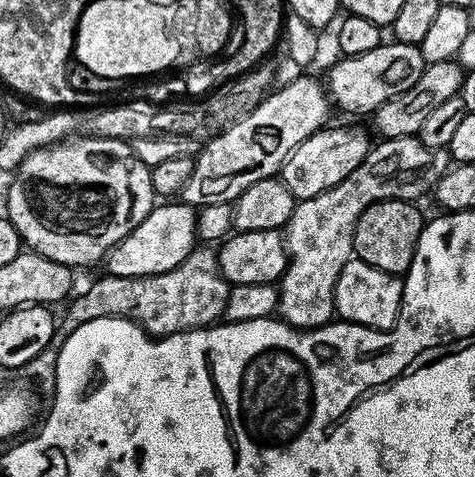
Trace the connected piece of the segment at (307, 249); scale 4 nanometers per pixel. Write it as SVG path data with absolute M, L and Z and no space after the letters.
M418 136L388 137L367 153L361 164L341 183L313 199L298 202L285 226L287 270L278 282L278 316L293 329L320 329L336 316L335 288L341 267L352 260L355 224L362 213L378 201L419 199L423 188L434 186L441 176L436 150L423 145Z

